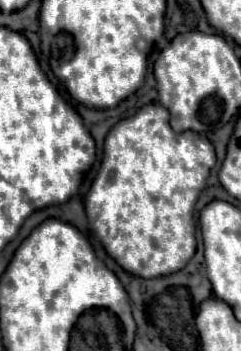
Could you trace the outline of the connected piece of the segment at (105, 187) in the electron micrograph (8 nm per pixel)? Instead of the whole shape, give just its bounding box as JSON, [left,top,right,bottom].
[85,103,215,277]

